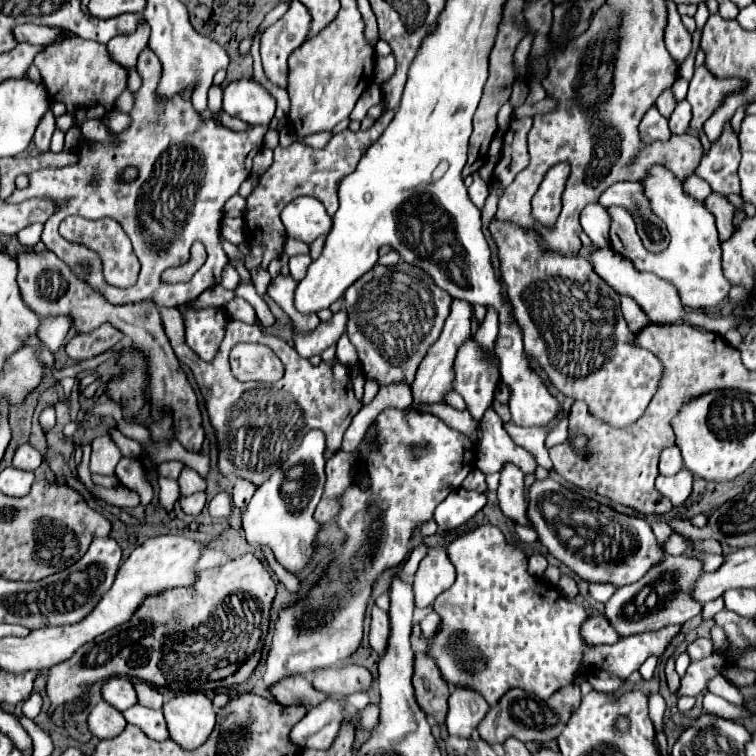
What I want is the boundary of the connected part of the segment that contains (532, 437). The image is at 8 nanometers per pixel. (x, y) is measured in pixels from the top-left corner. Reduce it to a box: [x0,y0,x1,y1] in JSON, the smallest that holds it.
[506,408,564,470]

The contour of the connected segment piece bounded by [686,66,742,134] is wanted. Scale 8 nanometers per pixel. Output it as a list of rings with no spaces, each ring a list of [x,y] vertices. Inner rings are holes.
[[[706,66],[696,68],[686,98],[692,106],[692,134],[698,134],[698,130],[702,130],[702,124],[710,112],[722,102],[726,92],[732,92],[734,88],[742,88],[742,80],[718,80]]]

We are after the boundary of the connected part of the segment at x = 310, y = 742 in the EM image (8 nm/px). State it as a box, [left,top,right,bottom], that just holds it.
[290,698,342,750]

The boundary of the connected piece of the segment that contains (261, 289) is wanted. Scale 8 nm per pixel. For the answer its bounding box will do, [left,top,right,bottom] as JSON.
[250,268,270,296]

